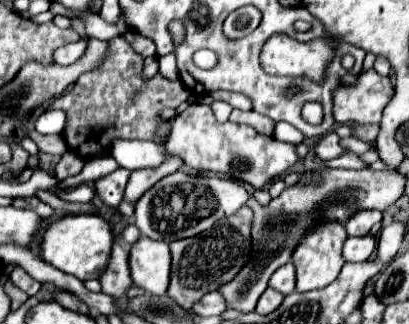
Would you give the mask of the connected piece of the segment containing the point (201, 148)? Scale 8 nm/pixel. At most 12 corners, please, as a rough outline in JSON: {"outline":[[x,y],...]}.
{"outline":[[206,104],[174,118],[164,148],[194,170],[268,188],[296,146]]}

